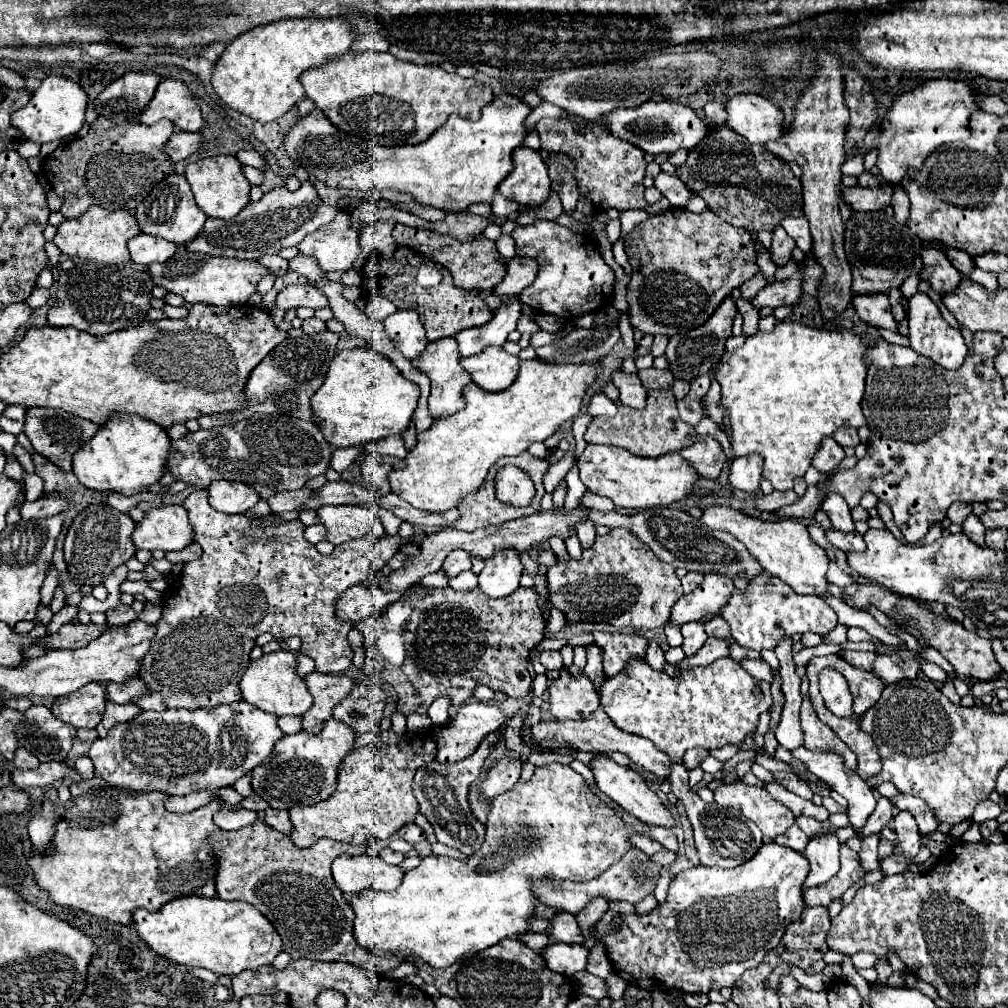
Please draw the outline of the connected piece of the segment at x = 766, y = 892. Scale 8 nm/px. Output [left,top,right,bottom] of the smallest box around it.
[594,844,810,994]

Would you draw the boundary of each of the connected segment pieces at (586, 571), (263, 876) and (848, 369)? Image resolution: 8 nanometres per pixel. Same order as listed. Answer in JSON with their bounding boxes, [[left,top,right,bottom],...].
[[546,528,682,632],[208,820,402,972],[714,322,866,492]]

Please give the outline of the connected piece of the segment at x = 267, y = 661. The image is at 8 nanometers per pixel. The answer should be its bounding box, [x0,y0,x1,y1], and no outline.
[238,650,312,716]

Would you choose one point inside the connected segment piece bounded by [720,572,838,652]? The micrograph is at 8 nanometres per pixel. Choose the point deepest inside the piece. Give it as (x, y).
(760, 616)

